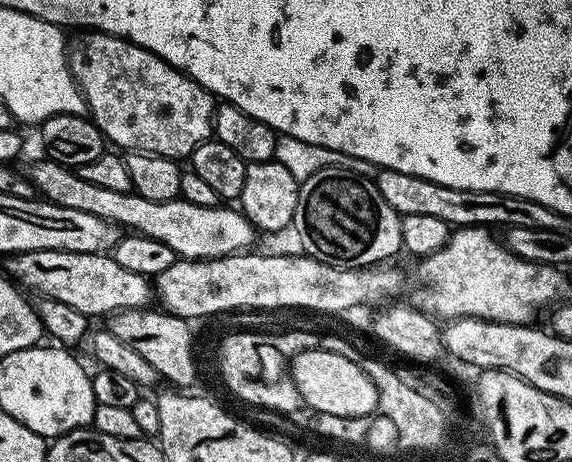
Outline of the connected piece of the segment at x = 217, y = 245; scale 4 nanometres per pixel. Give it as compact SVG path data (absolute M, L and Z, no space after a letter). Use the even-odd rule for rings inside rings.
M40 160L33 166L31 181L38 195L63 208L75 208L79 212L91 212L104 222L112 222L118 228L134 234L146 234L155 240L163 240L181 258L222 258L228 254L240 254L248 251L256 238L257 231L240 209L229 204L200 206L176 198L170 202L143 200L143 196L132 192L114 192L83 180L76 169L58 162Z

